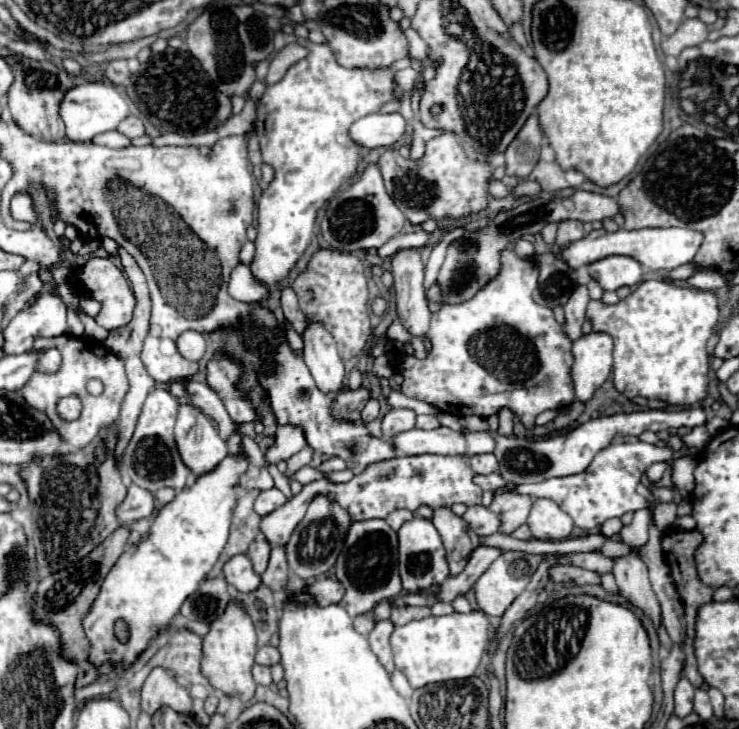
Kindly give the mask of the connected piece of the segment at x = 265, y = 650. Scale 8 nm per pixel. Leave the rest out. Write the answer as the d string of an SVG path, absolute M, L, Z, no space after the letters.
M265 645L265 647L261 647L259 651L257 651L257 655L255 655L255 661L259 663L259 665L275 665L275 663L279 663L279 659L281 659L281 655L279 655L279 649L275 649L275 647L271 647L271 645Z

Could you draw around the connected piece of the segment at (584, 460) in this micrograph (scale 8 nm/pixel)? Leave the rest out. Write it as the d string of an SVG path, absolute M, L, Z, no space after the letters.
M683 409L683 411L635 411L635 413L617 413L617 415L609 415L609 417L597 417L597 419L589 419L587 423L579 425L577 429L563 433L563 435L555 435L555 437L547 437L547 439L527 439L527 437L503 437L497 431L491 431L487 421L483 417L463 417L463 425L471 431L489 431L495 439L495 457L499 461L499 473L511 481L511 483L539 483L543 479L551 479L551 477L567 477L567 475L577 475L583 473L593 457L609 447L615 439L625 439L625 437L637 437L643 431L667 431L667 429L679 429L681 425L685 427L697 427L697 425L705 425L705 411L703 409Z

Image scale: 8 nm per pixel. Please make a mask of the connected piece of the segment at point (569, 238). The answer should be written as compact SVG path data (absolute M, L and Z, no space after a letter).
M559 221L557 223L557 239L555 243L559 247L567 245L567 243L573 243L573 241L579 241L583 237L583 223L581 221Z

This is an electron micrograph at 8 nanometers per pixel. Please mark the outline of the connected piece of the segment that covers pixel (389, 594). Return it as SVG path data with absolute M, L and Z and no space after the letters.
M369 519L353 523L345 547L335 563L335 575L345 587L345 595L339 605L351 615L369 613L377 603L391 601L401 593L401 579L397 571L397 533L385 519Z

